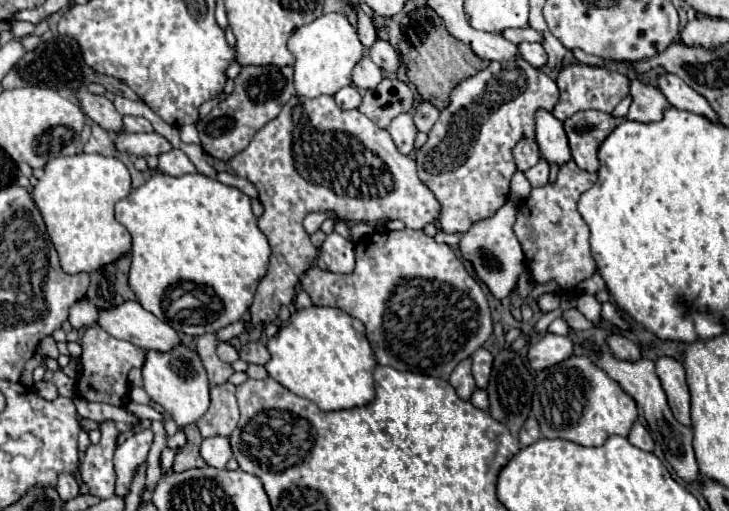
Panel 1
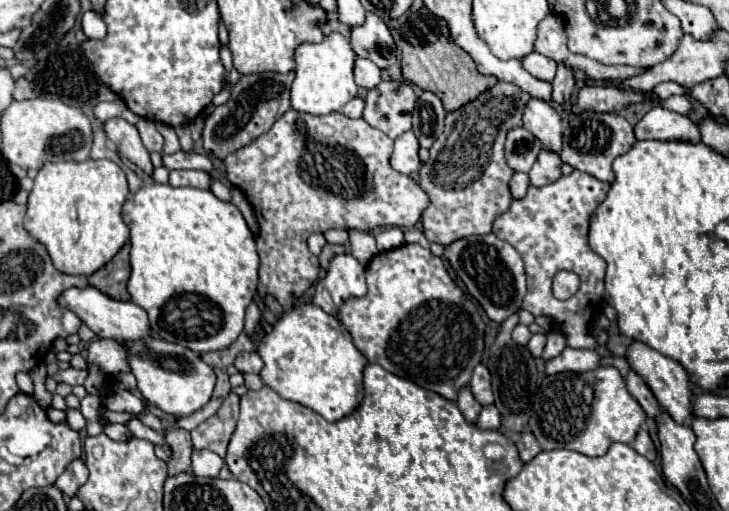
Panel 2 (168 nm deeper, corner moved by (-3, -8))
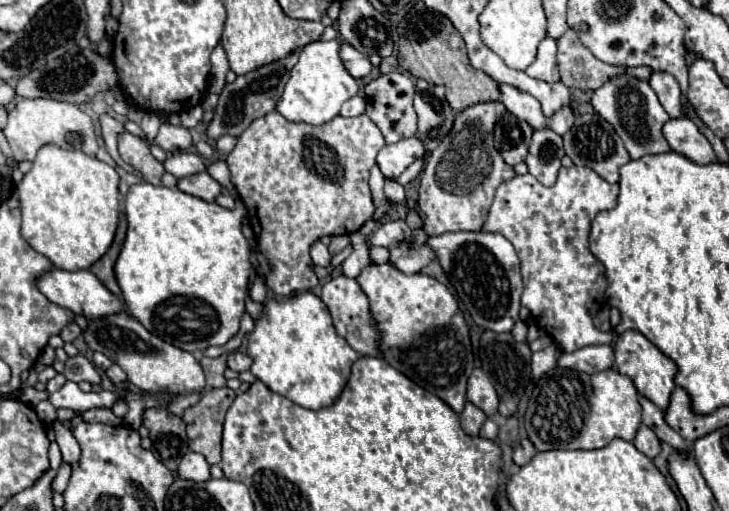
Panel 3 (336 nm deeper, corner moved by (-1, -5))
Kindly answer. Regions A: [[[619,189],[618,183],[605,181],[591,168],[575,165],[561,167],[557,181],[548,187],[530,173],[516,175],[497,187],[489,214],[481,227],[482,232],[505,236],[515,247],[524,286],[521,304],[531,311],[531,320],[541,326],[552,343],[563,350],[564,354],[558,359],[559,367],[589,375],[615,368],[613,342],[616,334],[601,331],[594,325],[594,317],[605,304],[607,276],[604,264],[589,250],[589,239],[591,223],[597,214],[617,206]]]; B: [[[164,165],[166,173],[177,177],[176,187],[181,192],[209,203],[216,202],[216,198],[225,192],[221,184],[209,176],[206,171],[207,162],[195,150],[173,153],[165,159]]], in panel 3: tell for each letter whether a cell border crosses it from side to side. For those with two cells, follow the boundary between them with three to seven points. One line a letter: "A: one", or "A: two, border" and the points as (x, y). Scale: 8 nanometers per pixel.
A: two, border (612, 345), (586, 345), (564, 353)
B: two, border (206, 171), (186, 175), (178, 179)

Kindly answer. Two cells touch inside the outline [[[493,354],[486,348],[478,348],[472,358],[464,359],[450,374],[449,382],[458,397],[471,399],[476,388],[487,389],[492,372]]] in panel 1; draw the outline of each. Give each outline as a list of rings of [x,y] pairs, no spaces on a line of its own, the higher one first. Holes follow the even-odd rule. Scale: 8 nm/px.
[[[478,348],[473,353],[471,362],[471,373],[477,388],[487,389],[489,385],[489,379],[492,372],[493,354],[491,354],[486,348]]]
[[[471,358],[464,359],[463,362],[454,368],[449,378],[450,385],[454,387],[458,397],[464,401],[471,399],[471,395],[477,388],[471,373],[471,366]]]

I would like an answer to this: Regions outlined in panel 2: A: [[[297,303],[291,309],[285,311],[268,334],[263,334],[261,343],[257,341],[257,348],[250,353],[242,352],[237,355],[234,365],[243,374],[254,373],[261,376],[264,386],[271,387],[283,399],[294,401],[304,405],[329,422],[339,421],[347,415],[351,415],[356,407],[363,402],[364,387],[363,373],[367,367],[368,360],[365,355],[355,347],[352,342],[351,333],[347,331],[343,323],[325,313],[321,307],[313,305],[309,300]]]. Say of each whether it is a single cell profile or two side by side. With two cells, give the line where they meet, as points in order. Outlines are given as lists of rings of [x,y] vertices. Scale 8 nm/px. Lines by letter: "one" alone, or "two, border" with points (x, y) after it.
A: two, border (256, 349), (263, 364), (258, 373)

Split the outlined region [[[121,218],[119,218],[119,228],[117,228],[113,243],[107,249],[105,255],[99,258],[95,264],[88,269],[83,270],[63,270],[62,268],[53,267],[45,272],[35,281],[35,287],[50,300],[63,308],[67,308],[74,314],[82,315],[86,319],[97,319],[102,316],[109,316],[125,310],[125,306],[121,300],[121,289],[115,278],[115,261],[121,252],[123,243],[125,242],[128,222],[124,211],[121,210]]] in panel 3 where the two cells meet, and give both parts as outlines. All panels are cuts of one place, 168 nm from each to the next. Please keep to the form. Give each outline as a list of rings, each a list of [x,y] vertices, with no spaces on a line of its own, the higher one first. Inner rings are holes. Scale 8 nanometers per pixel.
[[[121,210],[121,218],[119,218],[119,228],[117,228],[116,234],[114,236],[113,243],[111,243],[110,248],[107,249],[105,255],[99,258],[95,264],[91,265],[88,269],[97,276],[101,284],[105,285],[105,288],[109,289],[114,296],[122,297],[121,289],[117,284],[117,279],[115,278],[115,261],[121,252],[123,243],[125,242],[128,222],[126,216],[123,216],[124,211]]]
[[[53,267],[37,278],[35,287],[50,302],[67,308],[74,314],[82,315],[86,319],[102,318],[102,316],[109,316],[125,310],[121,298],[109,292],[109,289],[105,288],[105,285],[101,284],[97,276],[93,275],[89,269],[70,271]]]

